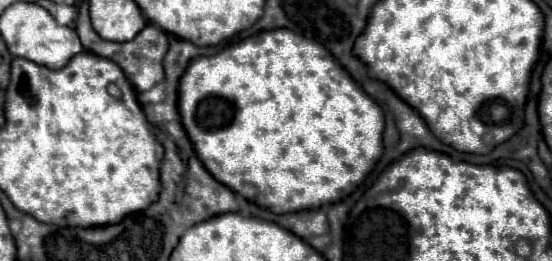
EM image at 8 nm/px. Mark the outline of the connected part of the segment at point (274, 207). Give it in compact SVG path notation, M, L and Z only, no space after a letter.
M272 29L262 31L258 35L252 35L250 39L244 39L240 43L234 43L220 53L212 57L198 57L190 61L186 73L180 79L180 99L178 109L182 115L182 125L200 157L204 167L212 173L212 177L224 185L228 185L234 193L246 197L248 201L270 209L272 213L292 213L292 211L304 211L304 209L320 209L326 203L336 203L350 195L364 177L372 171L374 163L382 155L382 131L384 131L384 115L380 105L350 77L350 73L322 47L320 43L314 43L312 39L306 39L302 35L296 35L294 31L286 29Z

